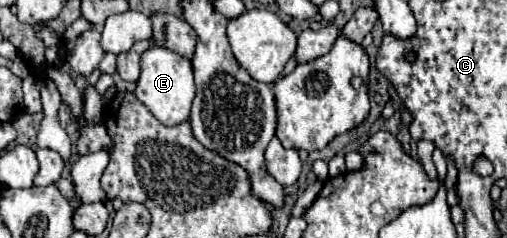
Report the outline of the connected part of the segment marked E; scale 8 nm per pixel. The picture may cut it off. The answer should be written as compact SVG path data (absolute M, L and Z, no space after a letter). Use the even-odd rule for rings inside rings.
M151 43L151 47L141 55L141 77L133 95L163 123L163 125L177 125L189 119L191 103L195 97L195 83L193 83L193 67L191 61L181 57L179 53Z

